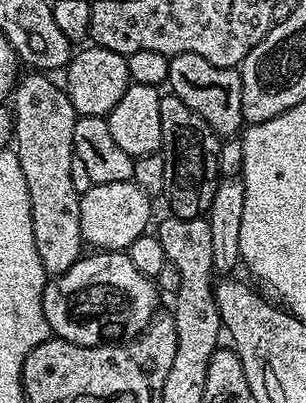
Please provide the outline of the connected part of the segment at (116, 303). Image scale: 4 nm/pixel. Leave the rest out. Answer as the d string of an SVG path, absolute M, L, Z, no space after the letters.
M92 252L92 255L82 256L74 265L72 265L66 272L55 275L51 280L44 283L44 295L42 296L42 308L44 315L48 321L48 329L53 335L67 342L73 342L79 346L102 346L105 344L116 344L121 340L131 340L143 334L147 330L150 323L157 317L156 305L159 304L161 295L158 293L158 287L151 278L142 276L142 272L138 272L134 268L134 264L128 259L127 253L124 252Z

